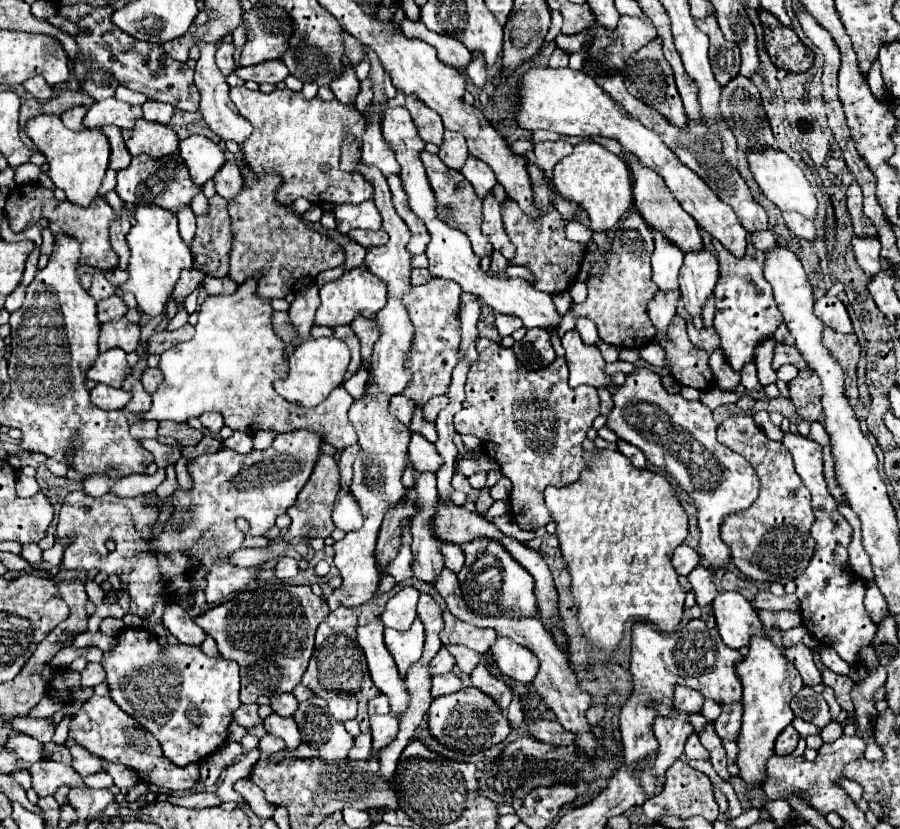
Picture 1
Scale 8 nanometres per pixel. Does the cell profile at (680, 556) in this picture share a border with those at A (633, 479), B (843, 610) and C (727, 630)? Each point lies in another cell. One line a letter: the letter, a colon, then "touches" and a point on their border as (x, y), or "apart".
A: touches (671, 558)
B: apart
C: apart

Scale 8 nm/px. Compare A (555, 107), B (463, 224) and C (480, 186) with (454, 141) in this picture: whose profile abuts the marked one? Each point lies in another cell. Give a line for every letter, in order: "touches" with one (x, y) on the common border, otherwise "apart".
A: apart
B: touches (445, 164)
C: touches (464, 163)

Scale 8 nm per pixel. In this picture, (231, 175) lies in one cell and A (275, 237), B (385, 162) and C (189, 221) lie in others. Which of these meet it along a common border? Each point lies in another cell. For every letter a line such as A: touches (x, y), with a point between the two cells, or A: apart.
A: touches (241, 190)
B: apart
C: apart

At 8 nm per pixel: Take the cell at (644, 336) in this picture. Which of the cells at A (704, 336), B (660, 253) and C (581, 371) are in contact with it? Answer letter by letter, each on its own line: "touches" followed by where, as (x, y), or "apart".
A: apart
B: touches (650, 262)
C: touches (567, 331)

